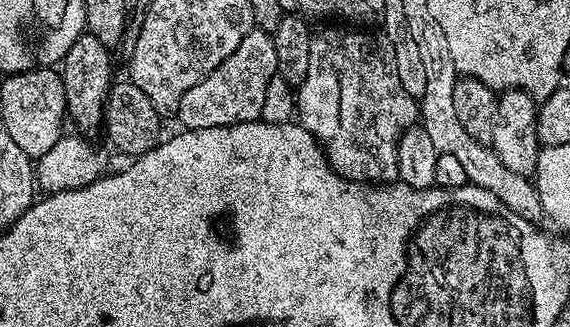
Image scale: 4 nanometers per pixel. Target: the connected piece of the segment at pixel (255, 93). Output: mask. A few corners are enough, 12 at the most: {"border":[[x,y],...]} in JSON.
{"border":[[271,33],[240,46],[180,98],[183,129],[262,119],[278,75]]}

